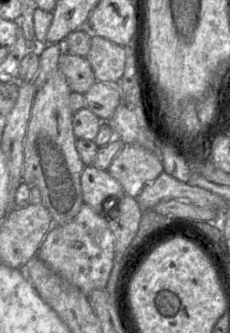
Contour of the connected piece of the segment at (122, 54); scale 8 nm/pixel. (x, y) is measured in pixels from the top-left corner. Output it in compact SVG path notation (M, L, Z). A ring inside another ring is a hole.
M92 34L90 51L85 58L96 81L118 84L125 70L126 48Z

